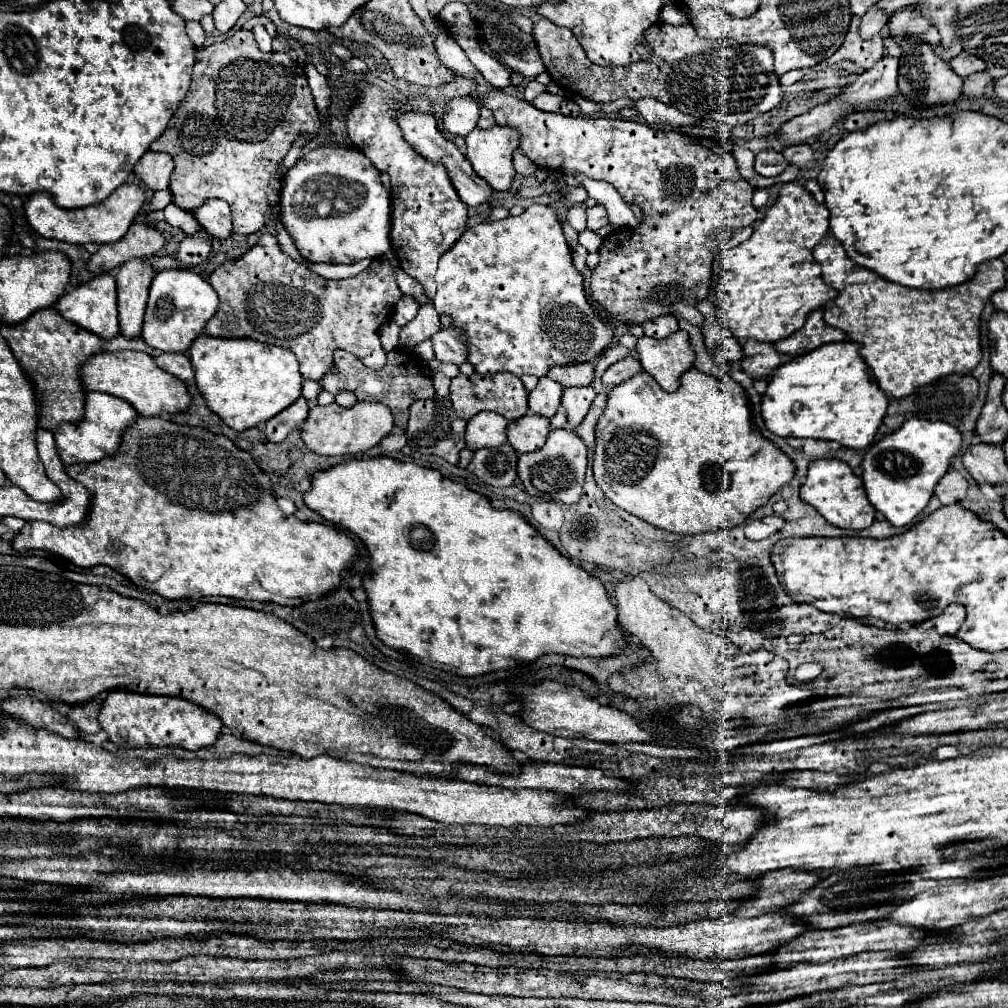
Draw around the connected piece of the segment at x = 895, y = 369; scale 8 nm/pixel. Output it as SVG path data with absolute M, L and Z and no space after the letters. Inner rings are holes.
M827 233L827 237L813 249L813 255L823 269L821 273L823 281L839 291L839 295L825 305L823 319L831 327L845 331L853 341L861 345L861 357L871 367L879 383L879 389L883 389L887 397L893 397L893 399L907 397L915 393L919 387L929 385L943 375L951 375L951 373L965 375L973 371L977 363L981 361L979 321L981 321L983 307L987 305L989 297L995 291L1003 289L1007 283L1007 267L1001 259L991 259L979 265L977 275L963 285L943 289L943 291L919 291L911 287L899 287L891 281L885 281L877 273L853 263L847 257L843 245L835 241L831 233Z

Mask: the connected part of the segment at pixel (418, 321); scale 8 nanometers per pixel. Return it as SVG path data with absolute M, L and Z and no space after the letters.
M427 301L427 303L419 305L417 317L401 329L399 345L405 347L405 349L413 349L421 341L435 335L435 331L439 331L439 329L441 329L439 313L437 313L435 305L431 305L431 301Z

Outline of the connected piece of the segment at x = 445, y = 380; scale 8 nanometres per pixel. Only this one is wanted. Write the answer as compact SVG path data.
M435 373L433 375L433 387L435 387L435 393L437 397L449 397L449 385L451 385L451 379L443 373Z

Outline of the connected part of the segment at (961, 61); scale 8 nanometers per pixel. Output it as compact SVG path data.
M965 51L959 53L957 57L953 57L949 65L951 65L951 69L953 69L961 79L967 79L969 75L987 69L987 65L985 65L983 59L975 57L975 55L969 55L969 53L965 53Z

